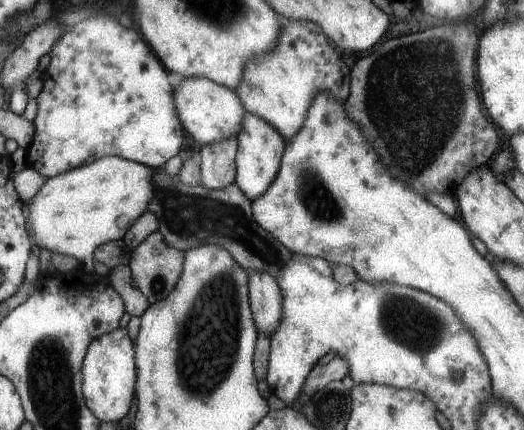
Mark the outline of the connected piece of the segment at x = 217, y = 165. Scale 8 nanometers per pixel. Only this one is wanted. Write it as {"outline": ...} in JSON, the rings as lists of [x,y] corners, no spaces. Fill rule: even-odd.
{"outline":[[[237,135],[202,146],[201,177],[206,189],[224,189],[237,175]]]}

